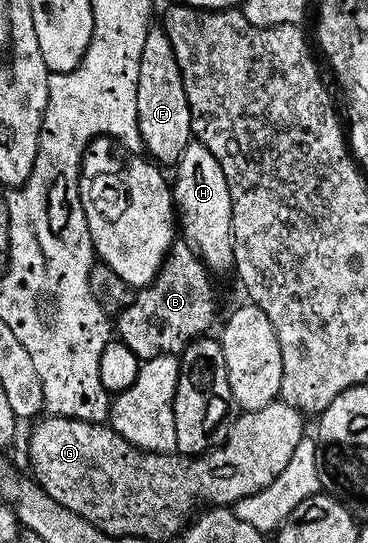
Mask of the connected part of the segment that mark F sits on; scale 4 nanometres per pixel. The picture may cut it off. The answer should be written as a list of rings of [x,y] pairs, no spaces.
[[[160,25],[149,26],[146,45],[142,45],[142,61],[138,65],[138,129],[143,150],[148,150],[147,154],[160,165],[179,163],[182,153],[194,139],[190,105],[174,57],[174,45],[170,45],[170,37],[166,37]]]

